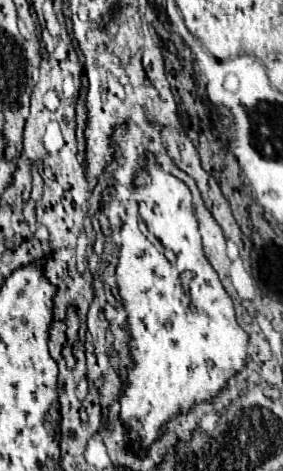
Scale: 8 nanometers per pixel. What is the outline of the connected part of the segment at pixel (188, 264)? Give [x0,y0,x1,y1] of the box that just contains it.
[116,150,248,442]

